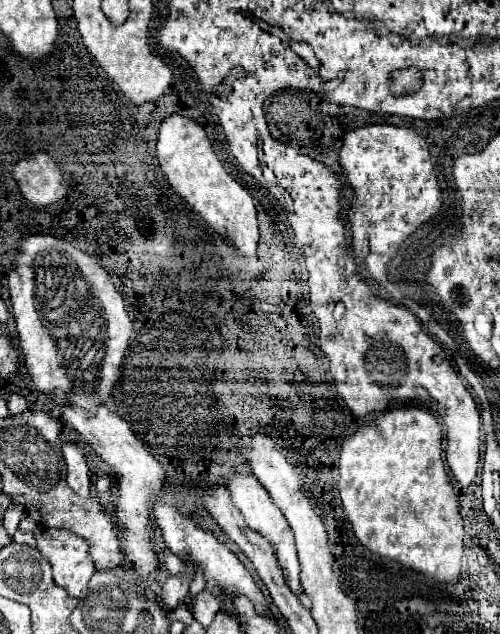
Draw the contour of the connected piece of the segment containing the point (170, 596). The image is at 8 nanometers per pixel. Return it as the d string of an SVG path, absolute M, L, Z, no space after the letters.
M188 565L188 575L184 577L168 577L168 581L162 587L162 601L166 605L166 609L176 609L178 605L184 605L188 599L188 587L192 583L194 577L194 565Z

